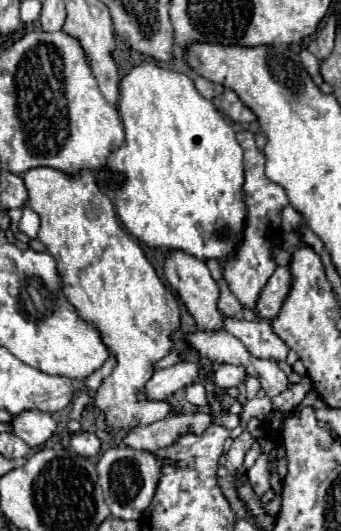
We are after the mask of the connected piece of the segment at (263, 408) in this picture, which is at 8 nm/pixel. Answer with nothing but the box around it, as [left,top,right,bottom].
[230,396,272,439]

